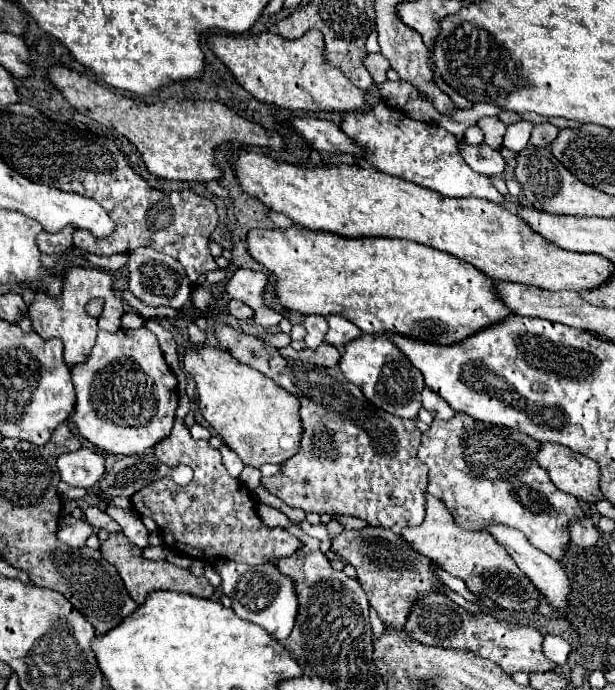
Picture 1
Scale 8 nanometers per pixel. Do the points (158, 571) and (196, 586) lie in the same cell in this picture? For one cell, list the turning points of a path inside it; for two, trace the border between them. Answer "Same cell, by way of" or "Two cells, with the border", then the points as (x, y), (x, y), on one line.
Same cell, by way of (177, 586)

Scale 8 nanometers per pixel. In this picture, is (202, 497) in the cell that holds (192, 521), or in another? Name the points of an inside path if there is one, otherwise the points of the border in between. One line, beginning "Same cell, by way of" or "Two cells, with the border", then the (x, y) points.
Same cell, by way of (201, 510)

